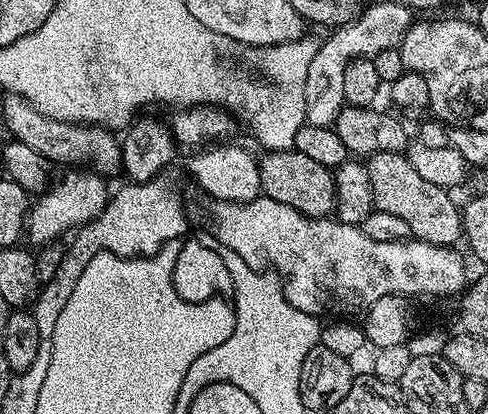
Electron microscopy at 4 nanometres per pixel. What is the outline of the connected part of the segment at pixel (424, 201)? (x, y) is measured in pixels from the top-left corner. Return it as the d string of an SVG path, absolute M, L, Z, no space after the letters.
M381 152L370 155L365 162L369 174L369 188L373 188L375 209L390 212L405 220L411 229L411 237L438 246L454 247L462 237L462 215L457 202L448 191L431 184L418 173L406 153Z

